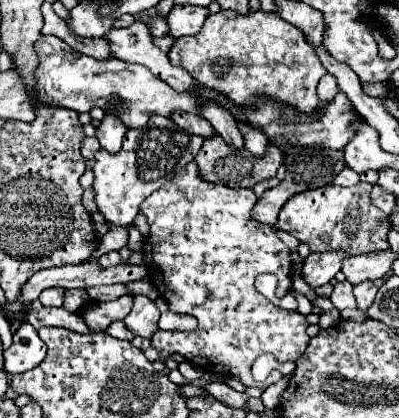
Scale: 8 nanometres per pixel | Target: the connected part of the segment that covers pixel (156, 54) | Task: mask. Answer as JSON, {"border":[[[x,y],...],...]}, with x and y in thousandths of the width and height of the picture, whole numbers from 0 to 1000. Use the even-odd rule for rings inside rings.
{"border":[[[343,43],[323,67],[273,72],[263,91],[273,96],[288,139],[368,158],[393,187],[414,191],[429,211],[459,220],[494,206],[494,196],[469,177],[469,167],[434,158],[419,129],[383,105],[373,62],[358,43]]]}

